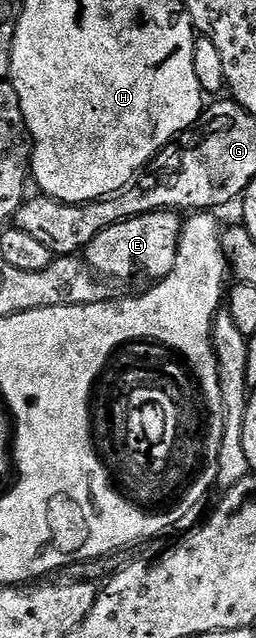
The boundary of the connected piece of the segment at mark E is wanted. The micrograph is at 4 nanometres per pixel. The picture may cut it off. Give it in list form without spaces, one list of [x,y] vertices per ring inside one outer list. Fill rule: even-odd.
[[[152,212],[115,226],[107,226],[103,234],[95,234],[85,248],[83,259],[98,277],[106,281],[129,280],[133,272],[150,276],[150,281],[166,280],[175,270],[175,258],[179,250],[182,217],[177,212]]]

